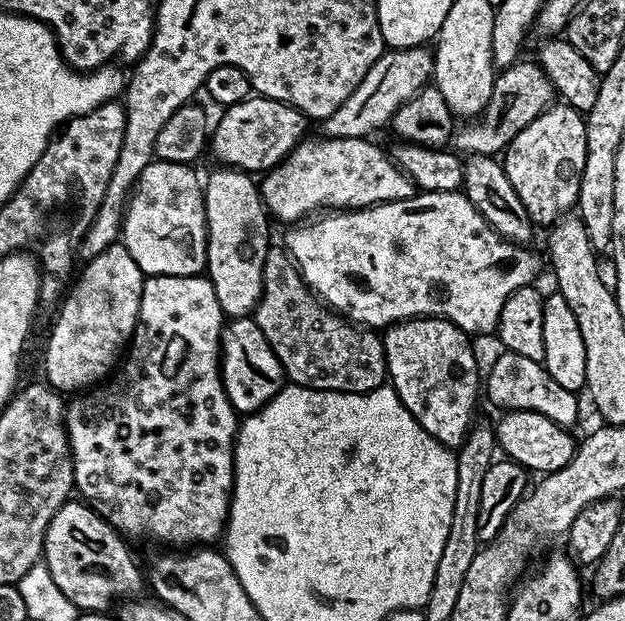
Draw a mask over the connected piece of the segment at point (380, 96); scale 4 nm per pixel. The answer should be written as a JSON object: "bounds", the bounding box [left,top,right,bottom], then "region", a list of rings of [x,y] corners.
{"bounds":[321,50,410,138],"region":[[[385,50],[380,59],[369,69],[368,75],[357,85],[352,93],[332,113],[321,122],[321,134],[332,138],[369,138],[374,131],[389,124],[410,94],[408,87],[408,57],[407,50]]]}

